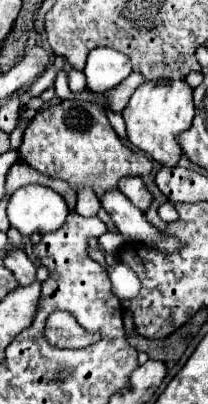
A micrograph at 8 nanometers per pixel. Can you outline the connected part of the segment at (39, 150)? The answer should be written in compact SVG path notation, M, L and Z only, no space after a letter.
M63 100L39 110L27 126L17 154L37 172L67 182L75 192L89 188L99 200L105 192L117 190L121 178L153 172L153 162L143 152L135 152L119 140L99 104L79 100Z

